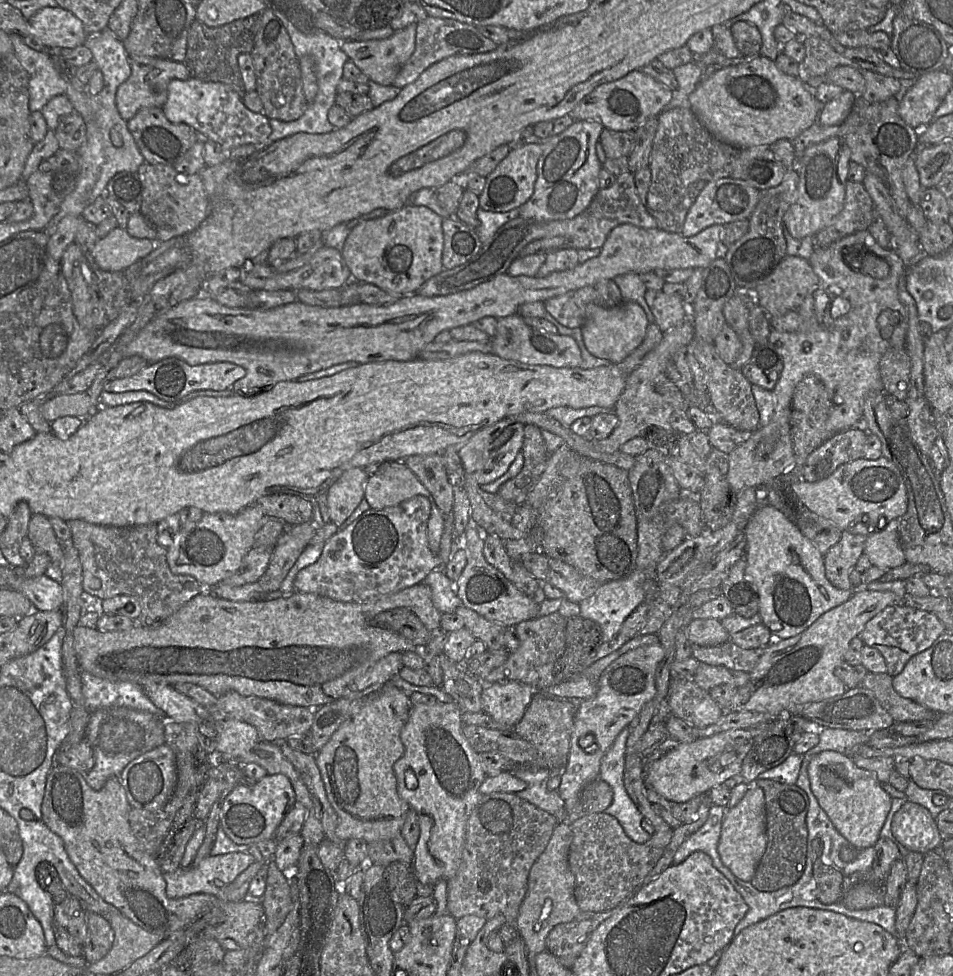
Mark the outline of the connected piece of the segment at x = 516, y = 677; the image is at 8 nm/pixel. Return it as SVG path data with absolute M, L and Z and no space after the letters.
M558 612L525 620L515 626L519 647L509 654L507 660L493 669L481 681L492 684L502 681L517 681L532 686L536 691L546 691L555 684L554 666L565 649L566 618Z

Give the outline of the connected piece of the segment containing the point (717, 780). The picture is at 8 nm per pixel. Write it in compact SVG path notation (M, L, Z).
M732 729L687 743L675 743L646 766L646 787L667 800L683 803L698 795L708 794L715 786L740 776L742 763L752 745L747 729Z

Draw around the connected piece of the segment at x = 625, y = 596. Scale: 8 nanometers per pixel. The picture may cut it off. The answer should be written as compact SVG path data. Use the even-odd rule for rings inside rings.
M635 569L625 579L601 584L595 593L578 603L580 615L595 621L601 628L603 642L610 641L619 631L624 620L647 599L647 581L650 572Z

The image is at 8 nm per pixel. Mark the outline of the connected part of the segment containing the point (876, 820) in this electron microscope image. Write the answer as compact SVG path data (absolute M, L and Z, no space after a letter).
M822 751L809 762L808 776L812 793L836 830L856 849L874 847L892 804L892 797L875 775L858 768L845 754Z

